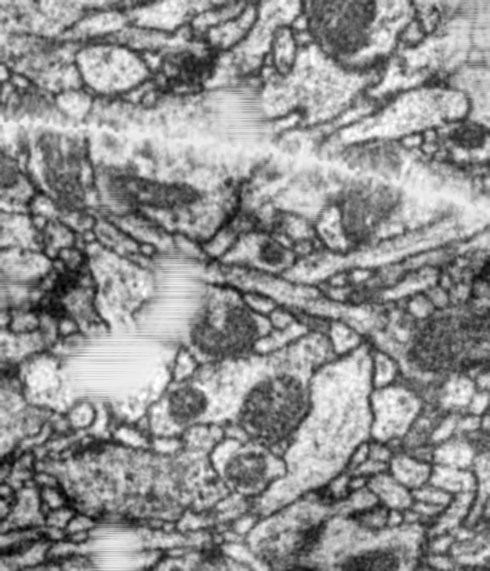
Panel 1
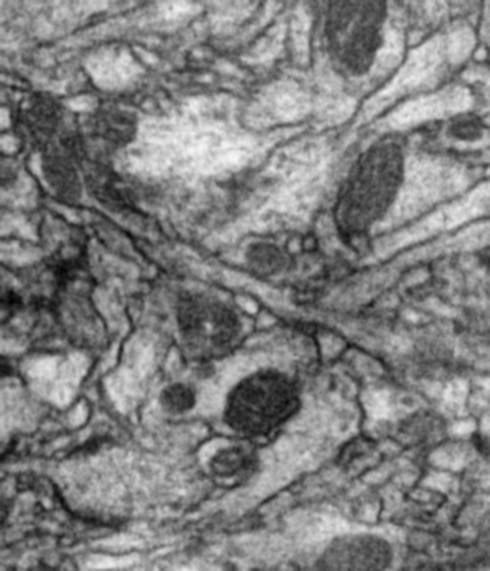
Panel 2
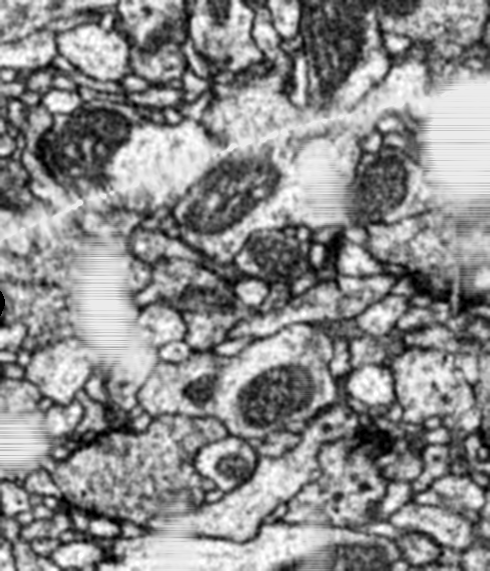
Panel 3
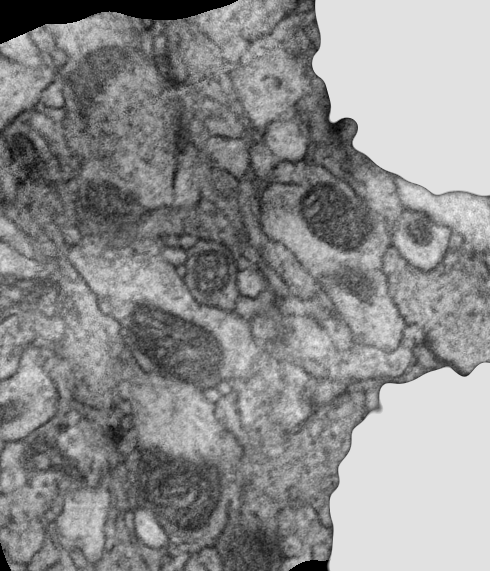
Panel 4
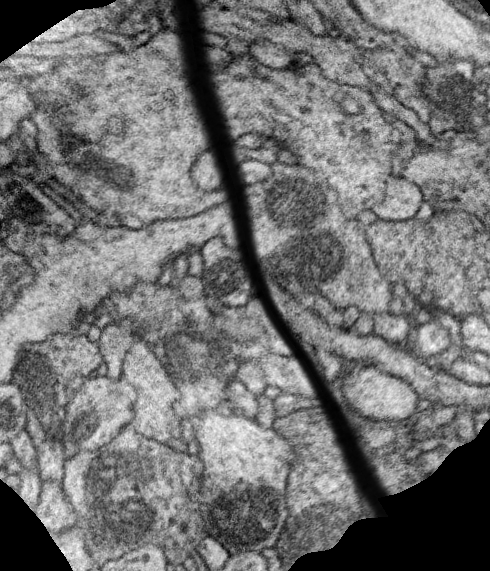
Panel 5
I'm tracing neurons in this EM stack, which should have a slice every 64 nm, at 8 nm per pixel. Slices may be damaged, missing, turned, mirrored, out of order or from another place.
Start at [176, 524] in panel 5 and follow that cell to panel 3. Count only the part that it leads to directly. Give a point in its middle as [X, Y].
[156, 19]

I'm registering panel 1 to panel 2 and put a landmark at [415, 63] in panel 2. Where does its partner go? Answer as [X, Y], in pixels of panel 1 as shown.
[407, 65]

